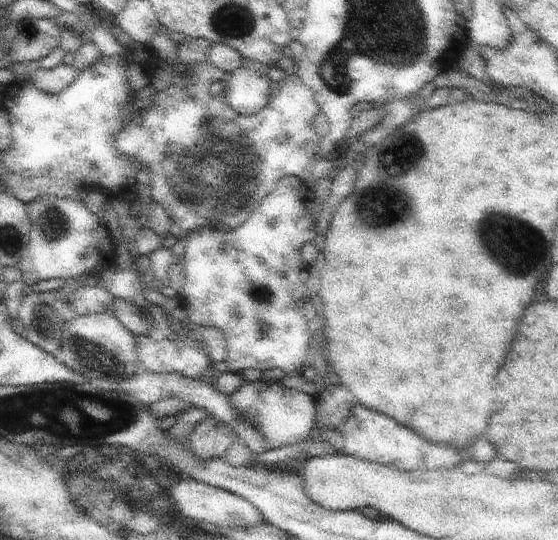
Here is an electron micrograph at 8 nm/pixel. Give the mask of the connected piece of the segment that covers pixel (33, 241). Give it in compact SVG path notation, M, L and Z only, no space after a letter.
M46 194L35 197L27 203L27 207L31 220L30 242L22 253L21 261L17 266L21 271L21 279L26 285L26 289L31 289L33 285L37 285L41 281L47 281L47 279L57 279L59 277L66 280L67 278L77 278L82 274L99 277L110 267L118 268L115 246L106 225L97 214L94 214L85 206L83 200L58 198Z

